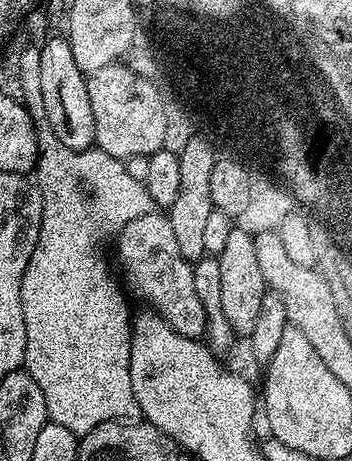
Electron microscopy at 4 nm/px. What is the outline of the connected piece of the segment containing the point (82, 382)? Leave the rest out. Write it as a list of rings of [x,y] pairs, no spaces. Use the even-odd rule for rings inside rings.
[[[43,123],[38,126],[37,132],[39,134],[39,164],[35,166],[33,170],[33,177],[36,182],[38,182],[39,186],[39,194],[43,197],[43,215],[41,217],[41,231],[39,232],[39,238],[37,239],[37,247],[33,251],[33,255],[29,259],[29,263],[25,269],[25,275],[21,279],[21,311],[25,315],[25,355],[23,356],[23,369],[29,376],[33,379],[33,383],[37,383],[37,387],[41,387],[41,395],[45,395],[45,407],[47,408],[48,418],[54,424],[60,425],[61,427],[65,427],[71,433],[76,435],[82,435],[84,433],[88,433],[89,431],[93,431],[93,427],[97,427],[101,423],[105,423],[106,421],[119,421],[120,419],[131,419],[139,413],[139,404],[135,402],[135,396],[133,395],[133,387],[131,386],[131,380],[129,379],[129,355],[131,354],[131,335],[133,332],[133,313],[132,310],[127,310],[127,301],[123,298],[124,290],[121,288],[119,290],[119,285],[117,282],[111,278],[111,273],[107,270],[107,261],[103,258],[103,240],[106,237],[114,238],[116,234],[118,234],[119,230],[123,228],[124,225],[127,225],[133,219],[137,219],[141,215],[149,215],[155,208],[156,203],[155,200],[151,198],[149,195],[149,191],[147,190],[147,184],[143,181],[138,181],[137,179],[133,179],[132,175],[129,175],[128,171],[126,171],[126,160],[120,159],[118,157],[114,157],[113,155],[109,155],[105,151],[101,151],[97,147],[92,147],[89,149],[70,149],[69,147],[65,147],[65,143],[61,143],[61,139],[57,139],[57,135],[51,130],[51,126]]]

